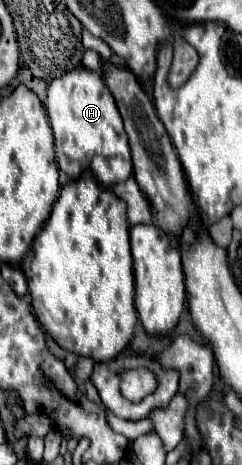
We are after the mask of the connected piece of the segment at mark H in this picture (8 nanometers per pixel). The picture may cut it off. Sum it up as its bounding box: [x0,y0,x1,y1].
[46,68,132,188]

